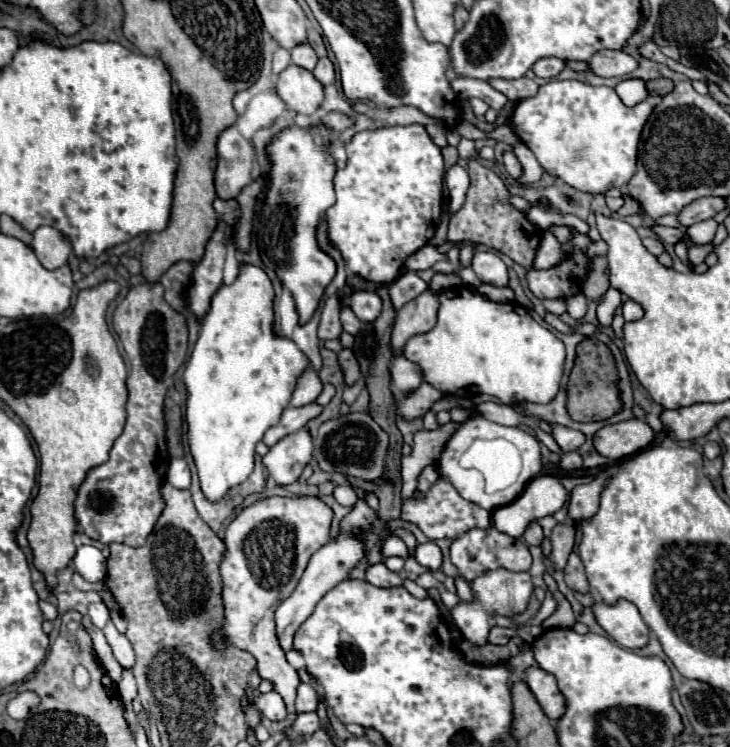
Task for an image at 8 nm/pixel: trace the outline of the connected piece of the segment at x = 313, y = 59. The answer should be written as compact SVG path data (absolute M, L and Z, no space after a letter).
M302 43L302 45L294 47L290 51L290 55L292 55L292 65L298 65L298 67L308 69L308 71L312 71L316 67L316 63L318 63L318 57L316 57L314 49L308 43Z

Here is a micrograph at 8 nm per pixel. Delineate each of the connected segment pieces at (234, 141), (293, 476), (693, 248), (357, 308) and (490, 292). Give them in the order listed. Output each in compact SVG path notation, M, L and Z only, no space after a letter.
M230 125L218 135L216 153L216 195L224 201L236 199L238 193L252 181L250 173L254 167L254 147L240 135L234 125Z
M306 429L286 435L262 457L262 465L276 485L294 483L312 457L312 437Z
M708 243L708 245L690 245L688 247L689 263L691 265L700 265L710 251L714 251L712 243Z
M358 291L350 297L350 309L358 315L364 323L374 323L374 319L380 315L382 301L374 291Z
M480 285L478 289L480 295L486 295L488 299L494 299L496 303L512 303L514 301L514 291L510 287L496 287L496 285Z

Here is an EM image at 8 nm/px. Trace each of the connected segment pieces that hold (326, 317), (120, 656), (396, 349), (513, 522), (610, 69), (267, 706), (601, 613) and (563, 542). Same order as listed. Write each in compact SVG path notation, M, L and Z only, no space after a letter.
M336 297L328 299L324 309L322 309L322 319L320 319L320 325L318 325L318 337L322 341L338 339L340 337L342 325L340 325L338 313L340 313L340 301Z
M108 621L108 625L104 627L104 637L108 641L108 645L112 647L112 653L116 657L116 661L122 665L122 667L132 667L134 665L134 651L132 651L132 645L130 641L118 633L118 629L114 627L112 621Z
M426 289L422 295L406 303L398 313L392 327L392 355L402 355L404 345L410 337L428 333L436 323L436 311L438 311L438 297L434 291Z
M542 475L540 479L532 479L528 483L528 487L522 491L522 495L518 495L518 499L514 499L510 505L494 509L494 513L492 513L492 525L498 531L502 531L502 533L506 533L506 535L510 535L514 539L522 537L522 533L526 529L526 533L524 533L526 543L528 545L540 545L542 539L544 539L544 535L542 535L542 527L536 523L536 519L556 513L558 509L562 509L562 505L566 501L568 501L568 491L560 483L560 479L554 477L554 475Z
M600 51L588 63L600 77L622 77L638 67L638 61L626 51Z
M274 691L256 697L254 705L260 711L260 715L270 721L282 721L286 717L286 705L282 703L282 697Z
M618 601L614 607L606 603L596 603L594 615L598 623L606 629L614 641L626 649L640 649L648 645L650 629L644 623L640 611L630 601Z
M558 523L552 529L550 541L552 541L552 561L556 569L564 569L568 555L572 553L572 547L574 547L574 537L576 537L576 531L572 523Z

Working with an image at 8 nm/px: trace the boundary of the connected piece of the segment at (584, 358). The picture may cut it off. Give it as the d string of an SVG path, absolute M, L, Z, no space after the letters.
M584 339L576 347L574 367L568 379L568 413L576 421L604 421L622 409L616 361L610 349L598 339Z

